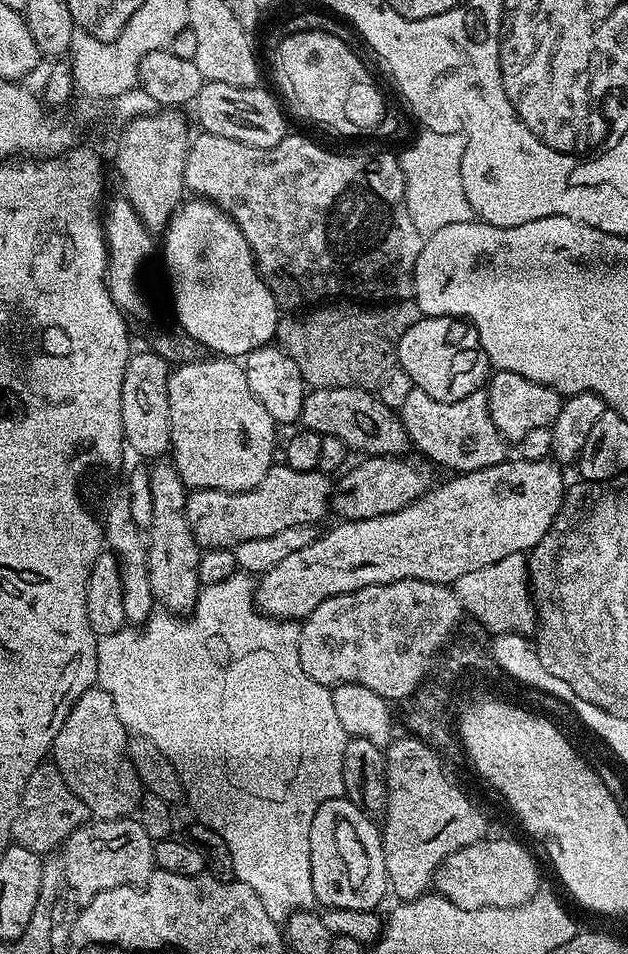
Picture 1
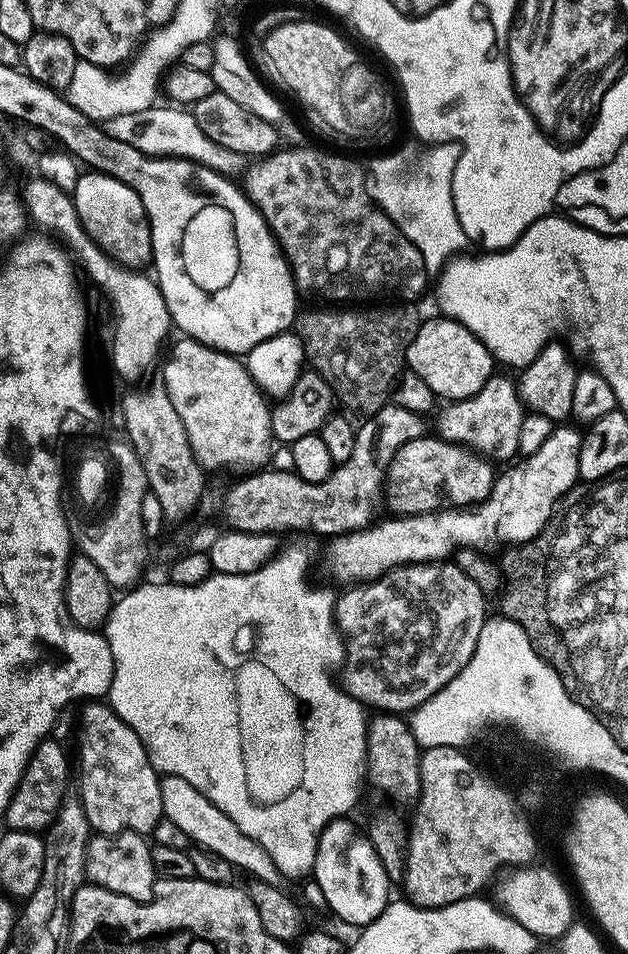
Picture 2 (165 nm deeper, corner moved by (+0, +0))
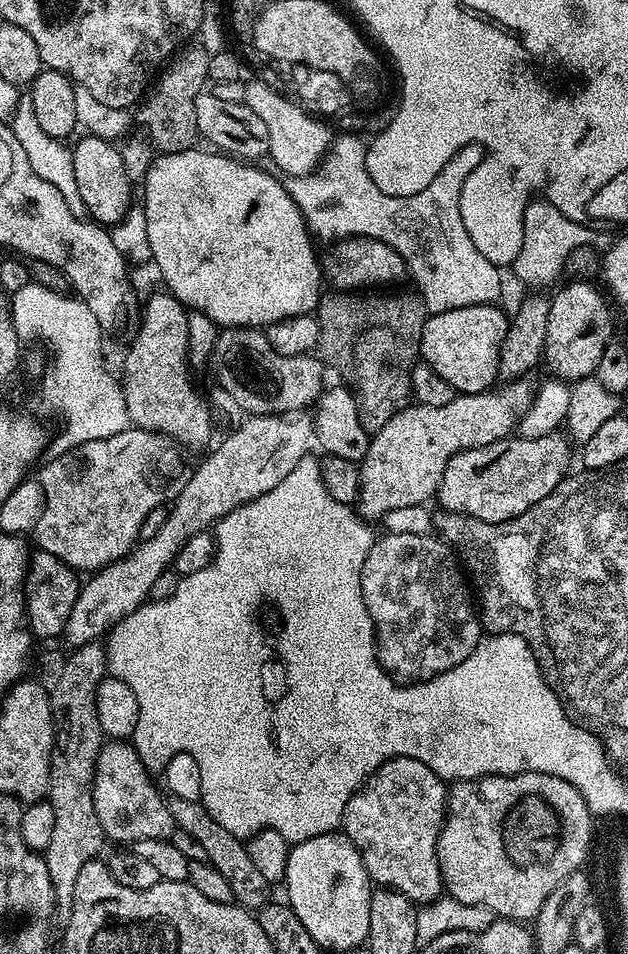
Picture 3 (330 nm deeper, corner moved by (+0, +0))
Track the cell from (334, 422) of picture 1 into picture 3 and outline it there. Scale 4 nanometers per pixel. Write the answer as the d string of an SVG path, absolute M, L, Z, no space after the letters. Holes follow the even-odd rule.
M226 328L216 337L214 365L224 392L253 416L288 415L311 409L326 387L323 359L315 355L283 356L270 346L267 331L258 328Z

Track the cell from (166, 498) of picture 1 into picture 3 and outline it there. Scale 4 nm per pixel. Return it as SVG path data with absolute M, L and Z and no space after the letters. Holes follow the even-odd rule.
M159 291L145 302L140 329L124 356L122 383L126 410L137 428L160 433L184 450L204 448L212 440L212 414L192 385L193 369L188 359L190 334L186 330L189 309L171 292Z

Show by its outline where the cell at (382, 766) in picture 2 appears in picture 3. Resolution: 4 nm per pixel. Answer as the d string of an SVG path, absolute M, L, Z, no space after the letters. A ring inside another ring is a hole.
M395 756L368 778L367 782L352 795L350 802L346 802L342 832L358 850L368 871L368 879L373 885L401 892L417 906L440 899L445 886L438 864L436 843L448 811L449 791L446 781L422 762L409 756Z

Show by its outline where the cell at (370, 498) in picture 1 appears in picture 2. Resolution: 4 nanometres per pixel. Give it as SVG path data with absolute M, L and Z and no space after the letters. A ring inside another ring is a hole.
M425 434L406 442L388 467L385 495L389 513L396 516L421 516L427 512L443 512L446 508L466 509L478 505L492 492L498 472L492 469L489 457L440 439L436 434Z

